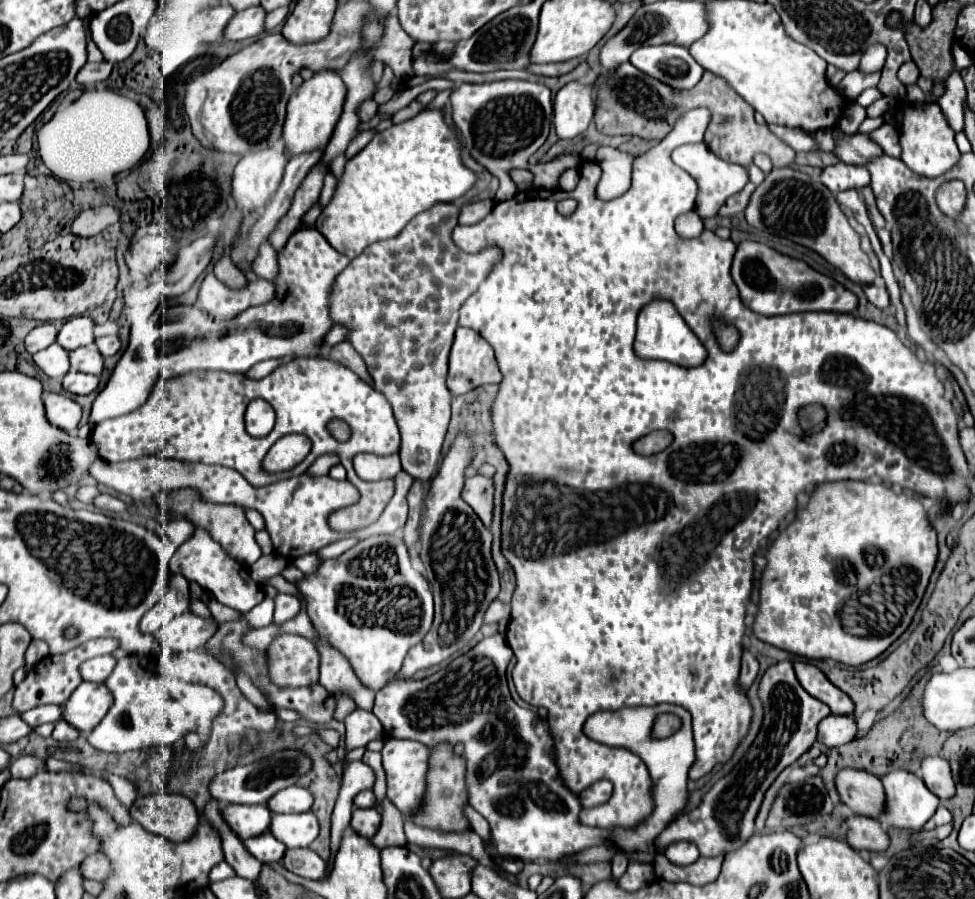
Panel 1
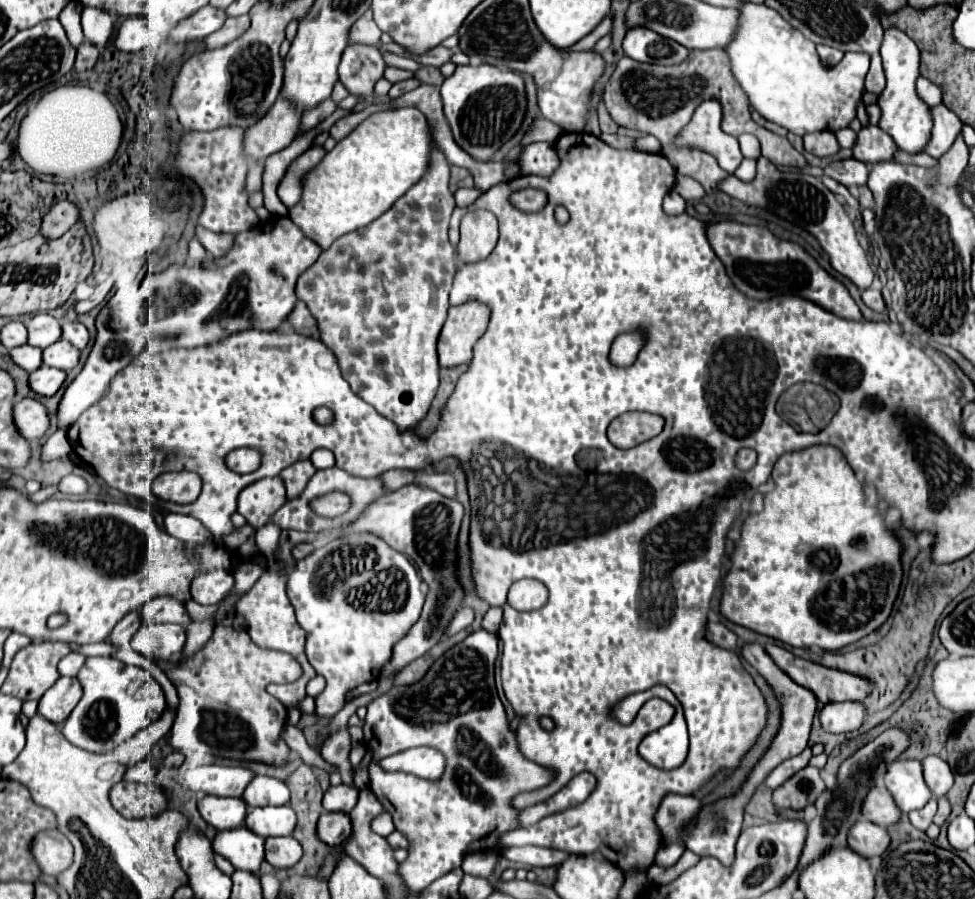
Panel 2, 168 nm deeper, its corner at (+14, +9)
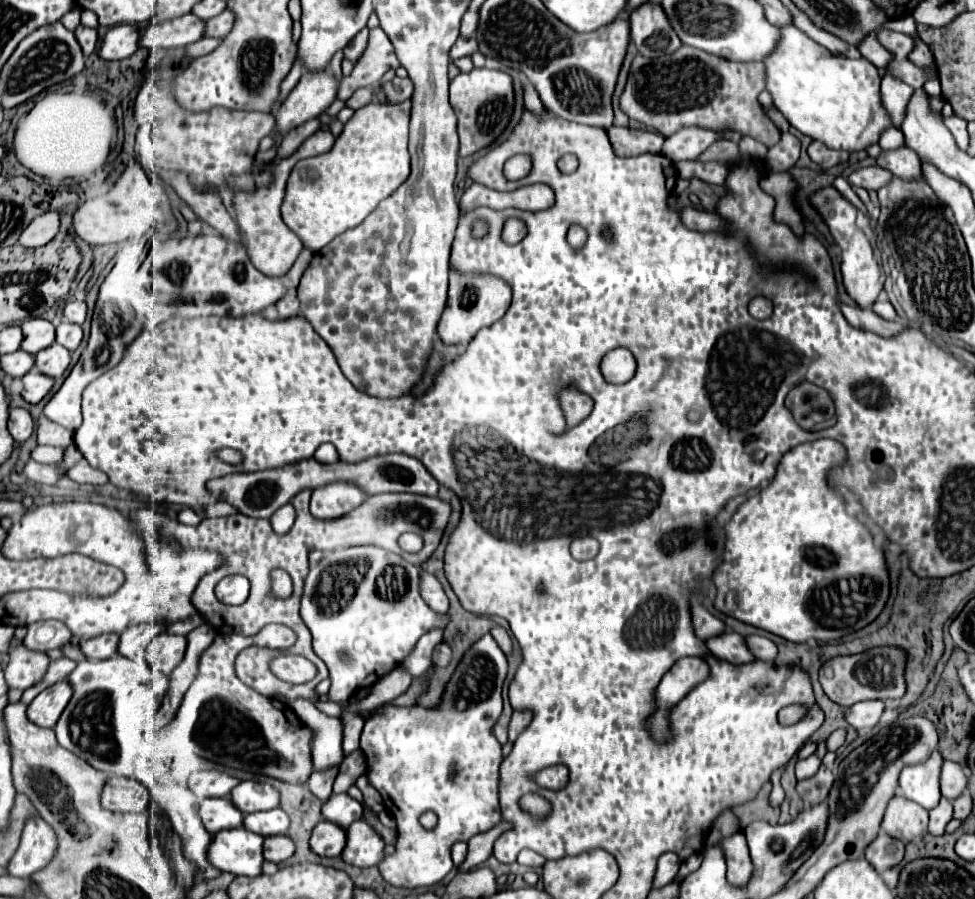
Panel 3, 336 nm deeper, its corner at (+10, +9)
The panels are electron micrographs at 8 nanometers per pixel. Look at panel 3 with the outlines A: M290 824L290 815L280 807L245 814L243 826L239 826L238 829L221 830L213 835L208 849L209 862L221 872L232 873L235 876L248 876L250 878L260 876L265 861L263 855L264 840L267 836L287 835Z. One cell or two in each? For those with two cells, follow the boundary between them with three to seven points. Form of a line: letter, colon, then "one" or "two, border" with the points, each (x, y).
A: two, border (242, 826), (258, 833), (264, 839)

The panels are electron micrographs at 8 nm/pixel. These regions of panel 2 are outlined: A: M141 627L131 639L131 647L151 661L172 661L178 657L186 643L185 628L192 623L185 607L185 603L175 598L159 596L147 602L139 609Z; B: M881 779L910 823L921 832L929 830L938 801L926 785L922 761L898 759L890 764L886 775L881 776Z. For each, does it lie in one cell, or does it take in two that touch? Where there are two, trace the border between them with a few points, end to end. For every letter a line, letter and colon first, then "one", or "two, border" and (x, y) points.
A: two, border (141, 626), (153, 623), (178, 623), (184, 629)
B: two, border (932, 797), (922, 807), (911, 810), (907, 815)

